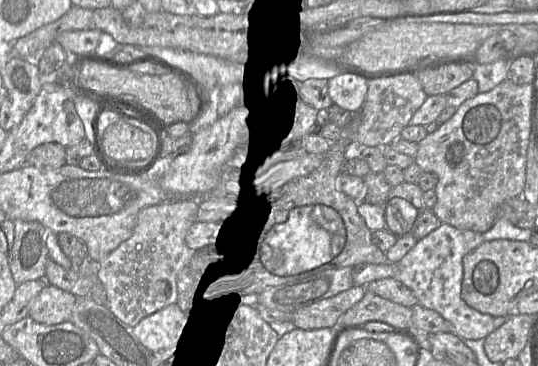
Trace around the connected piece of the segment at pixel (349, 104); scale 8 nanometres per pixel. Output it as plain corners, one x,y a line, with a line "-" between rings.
342,72
327,83
327,93
333,105
352,114
359,113
367,94
368,82
362,77

